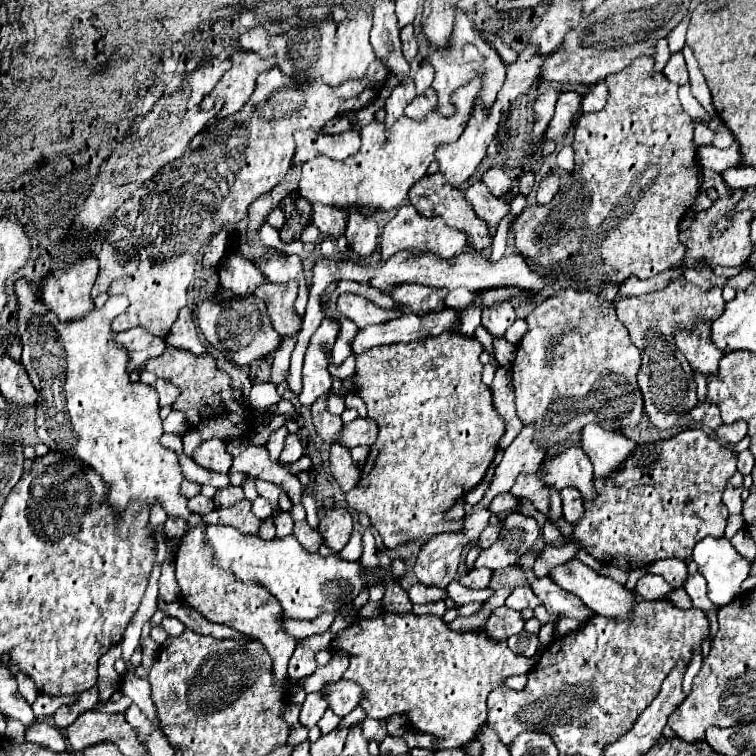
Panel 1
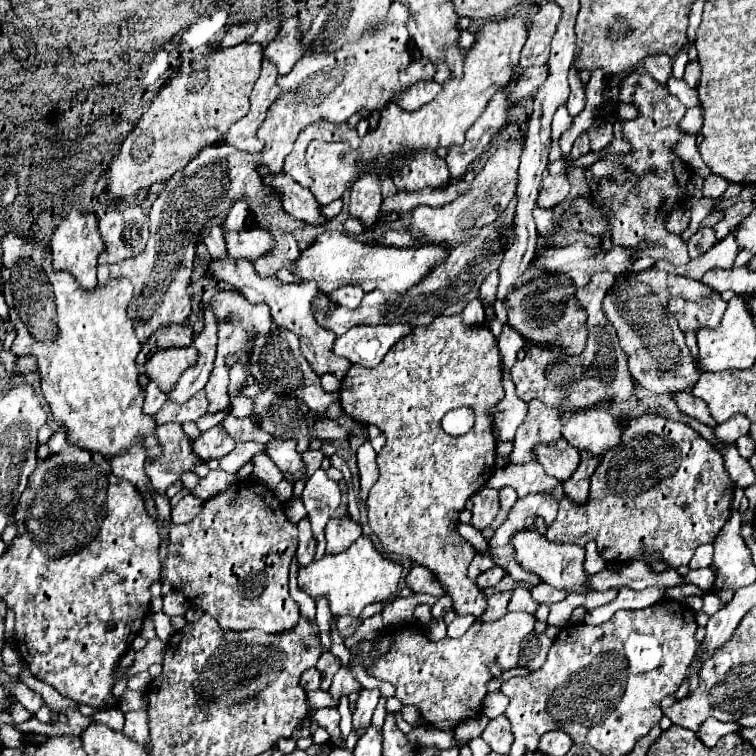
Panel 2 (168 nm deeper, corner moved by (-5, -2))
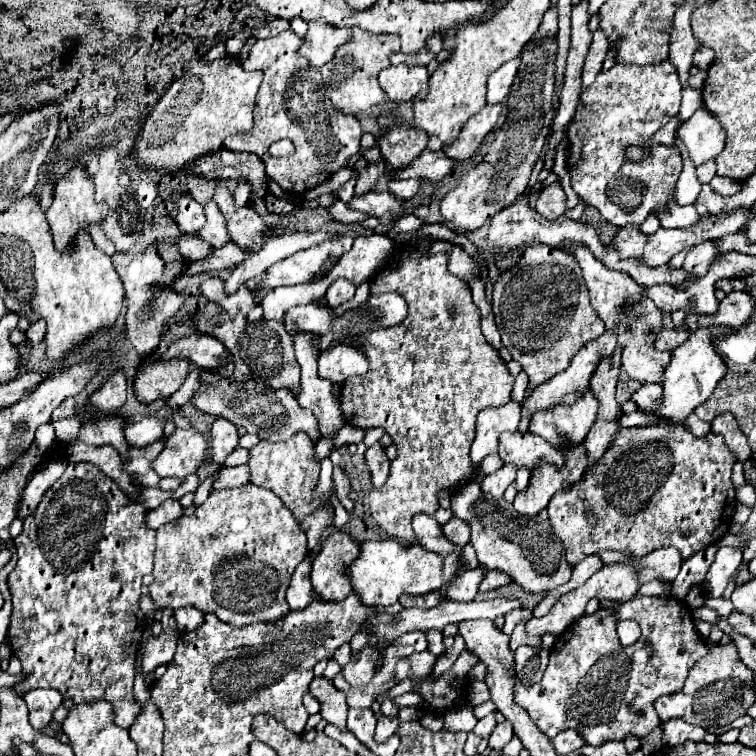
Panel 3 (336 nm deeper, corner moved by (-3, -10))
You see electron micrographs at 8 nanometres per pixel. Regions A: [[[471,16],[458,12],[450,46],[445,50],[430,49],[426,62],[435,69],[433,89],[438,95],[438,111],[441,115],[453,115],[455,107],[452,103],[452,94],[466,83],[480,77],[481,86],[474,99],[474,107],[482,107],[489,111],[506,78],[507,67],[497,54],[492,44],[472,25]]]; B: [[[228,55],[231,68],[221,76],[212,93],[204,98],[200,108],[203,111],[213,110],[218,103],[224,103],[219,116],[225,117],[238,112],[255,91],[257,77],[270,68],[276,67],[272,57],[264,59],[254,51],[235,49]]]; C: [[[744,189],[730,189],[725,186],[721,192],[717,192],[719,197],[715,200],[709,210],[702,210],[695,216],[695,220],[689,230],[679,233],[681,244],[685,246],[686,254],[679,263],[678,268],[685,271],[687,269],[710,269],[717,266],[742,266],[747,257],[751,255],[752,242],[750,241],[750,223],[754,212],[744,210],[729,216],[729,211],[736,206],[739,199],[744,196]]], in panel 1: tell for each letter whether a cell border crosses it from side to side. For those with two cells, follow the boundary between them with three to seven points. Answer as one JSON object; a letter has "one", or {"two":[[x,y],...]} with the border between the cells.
{"A":"one","B":"one","C":"one"}

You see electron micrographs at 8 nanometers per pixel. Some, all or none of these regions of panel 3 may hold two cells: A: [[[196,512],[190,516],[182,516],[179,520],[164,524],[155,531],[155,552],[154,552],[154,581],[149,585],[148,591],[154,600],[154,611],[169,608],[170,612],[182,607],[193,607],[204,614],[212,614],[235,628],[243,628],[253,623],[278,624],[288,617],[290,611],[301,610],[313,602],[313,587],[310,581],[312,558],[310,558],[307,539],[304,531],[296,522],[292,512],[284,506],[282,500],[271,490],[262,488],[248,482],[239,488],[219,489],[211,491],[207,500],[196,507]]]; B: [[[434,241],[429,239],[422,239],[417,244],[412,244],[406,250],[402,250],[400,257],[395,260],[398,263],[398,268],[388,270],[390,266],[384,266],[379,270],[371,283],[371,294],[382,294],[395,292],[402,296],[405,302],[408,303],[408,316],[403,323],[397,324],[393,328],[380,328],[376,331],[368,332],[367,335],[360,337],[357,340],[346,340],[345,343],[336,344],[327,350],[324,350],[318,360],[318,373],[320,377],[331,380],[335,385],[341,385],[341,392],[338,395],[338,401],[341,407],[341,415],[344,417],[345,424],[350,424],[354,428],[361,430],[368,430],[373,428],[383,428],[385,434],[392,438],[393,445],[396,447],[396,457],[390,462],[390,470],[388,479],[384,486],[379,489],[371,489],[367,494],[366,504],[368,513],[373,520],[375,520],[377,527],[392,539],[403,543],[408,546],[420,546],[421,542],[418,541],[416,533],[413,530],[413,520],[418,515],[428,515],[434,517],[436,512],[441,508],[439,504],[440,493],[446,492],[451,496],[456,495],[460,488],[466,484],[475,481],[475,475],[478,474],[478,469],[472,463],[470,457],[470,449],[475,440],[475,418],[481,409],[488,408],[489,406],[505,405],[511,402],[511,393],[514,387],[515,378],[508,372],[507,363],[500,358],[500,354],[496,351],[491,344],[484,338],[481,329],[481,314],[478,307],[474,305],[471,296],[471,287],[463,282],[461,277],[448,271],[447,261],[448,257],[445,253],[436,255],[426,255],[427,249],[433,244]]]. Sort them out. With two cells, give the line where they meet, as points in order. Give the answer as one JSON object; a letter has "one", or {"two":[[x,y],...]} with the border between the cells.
{"A":{"two":[[307,554],[295,566],[289,577],[284,597],[291,610]]},"B":{"two":[[345,343],[358,344],[363,349],[368,368],[364,375],[352,376],[342,385]]}}

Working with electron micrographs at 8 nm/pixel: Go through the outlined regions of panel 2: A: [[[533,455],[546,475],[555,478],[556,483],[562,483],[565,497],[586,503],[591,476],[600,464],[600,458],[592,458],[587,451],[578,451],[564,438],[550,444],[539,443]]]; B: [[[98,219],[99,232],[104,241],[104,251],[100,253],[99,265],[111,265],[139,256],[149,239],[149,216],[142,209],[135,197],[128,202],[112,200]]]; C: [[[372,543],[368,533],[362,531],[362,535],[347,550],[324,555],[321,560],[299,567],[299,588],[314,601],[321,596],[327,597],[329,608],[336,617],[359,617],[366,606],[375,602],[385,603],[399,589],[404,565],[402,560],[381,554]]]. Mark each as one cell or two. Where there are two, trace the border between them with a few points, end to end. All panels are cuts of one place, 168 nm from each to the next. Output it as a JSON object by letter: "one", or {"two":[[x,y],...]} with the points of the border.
{"A":{"two":[[580,451],[577,466],[573,473],[562,483]]},"B":"one","C":"one"}

